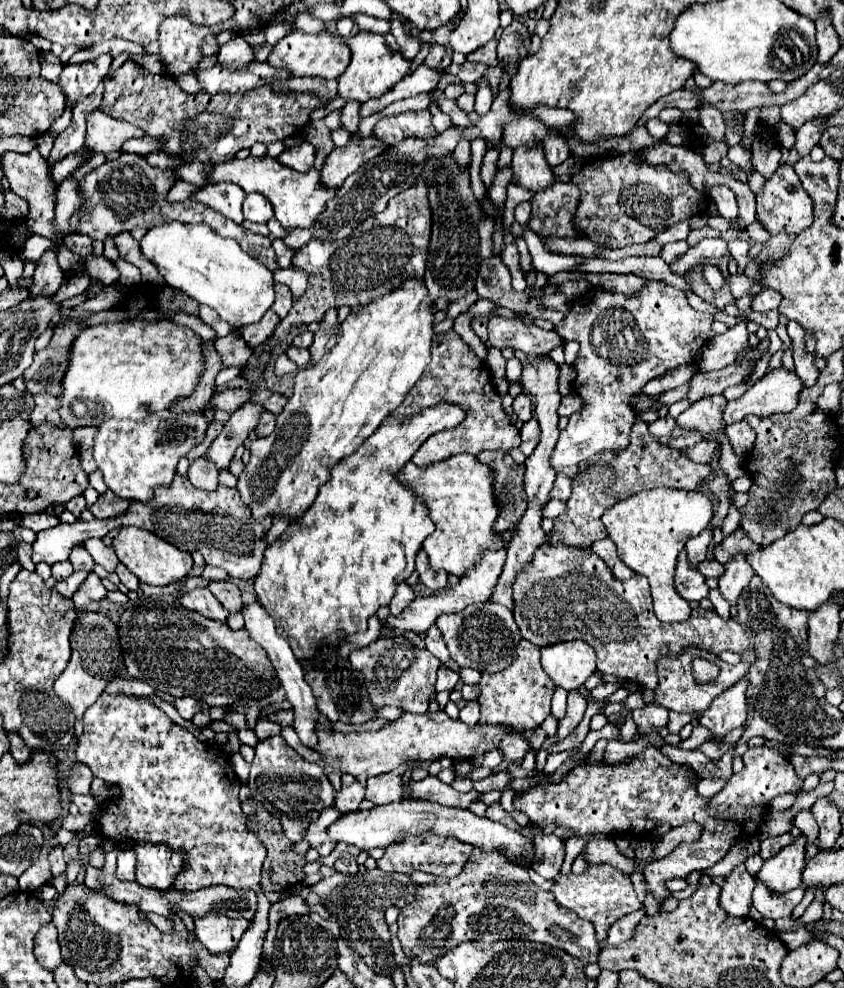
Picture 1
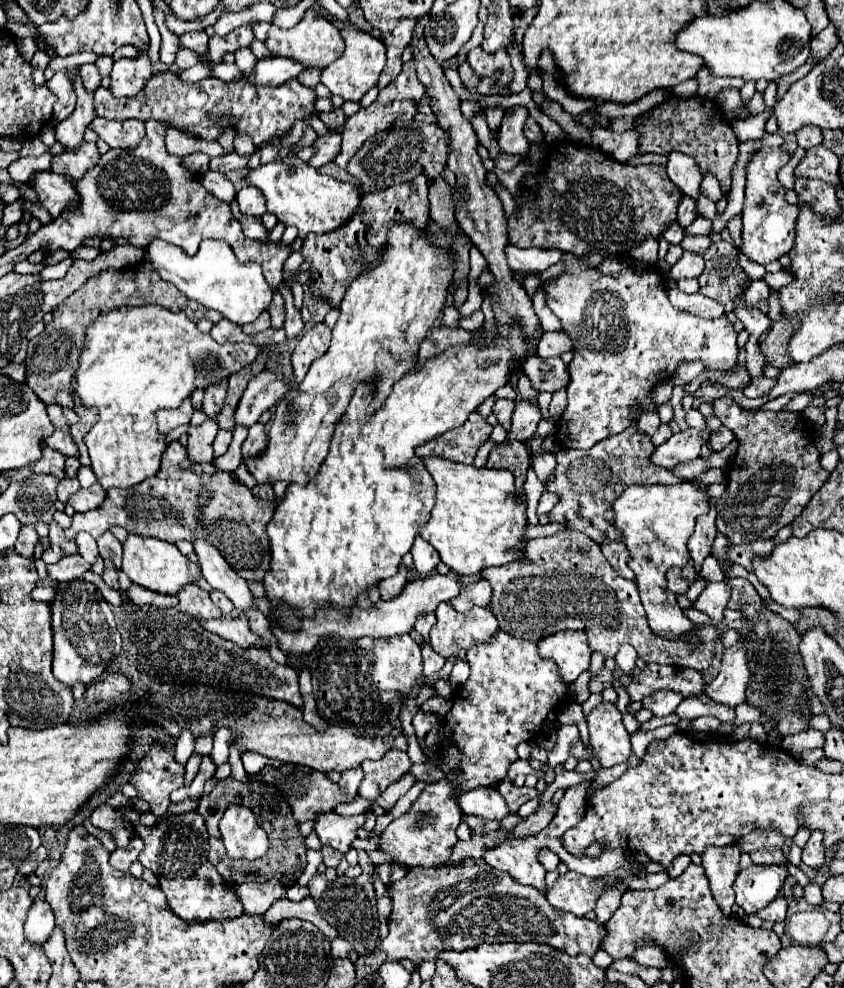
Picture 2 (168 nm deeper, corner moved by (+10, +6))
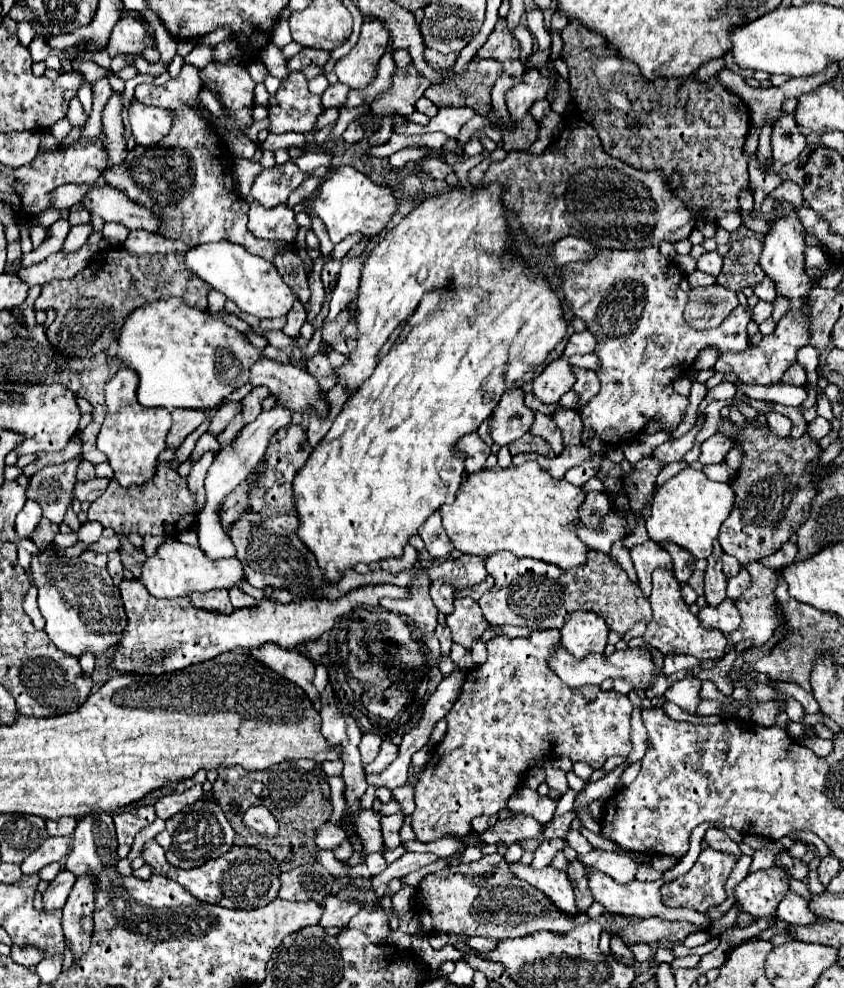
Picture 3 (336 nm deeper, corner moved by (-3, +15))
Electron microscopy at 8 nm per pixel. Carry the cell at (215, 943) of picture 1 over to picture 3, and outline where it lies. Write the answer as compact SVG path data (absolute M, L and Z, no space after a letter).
M149 841L143 847L141 859L145 861L145 865L151 867L151 871L155 875L163 875L167 879L177 881L199 901L205 901L211 905L221 905L227 909L257 909L257 907L269 905L271 901L277 899L279 875L281 875L277 861L269 853L263 853L261 849L255 849L255 847L233 845L231 851L227 851L223 857L211 859L201 867L185 871L185 869L173 869L165 861L163 847L157 845L157 841Z

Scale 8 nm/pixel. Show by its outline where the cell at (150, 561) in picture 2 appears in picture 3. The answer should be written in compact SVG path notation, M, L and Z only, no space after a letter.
M177 539L167 541L159 547L159 551L147 559L143 565L141 583L147 591L157 599L175 599L175 597L189 597L191 593L207 593L213 589L233 589L245 581L243 565L239 559L219 559L211 561L199 547L183 545Z

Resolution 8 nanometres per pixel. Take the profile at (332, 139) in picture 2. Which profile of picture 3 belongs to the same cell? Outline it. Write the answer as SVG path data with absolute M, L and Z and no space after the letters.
M353 121L353 123L349 123L349 127L345 129L343 139L345 139L349 145L353 145L353 143L359 143L359 141L363 139L363 135L365 135L365 131L363 131L361 123L359 123L359 121Z

